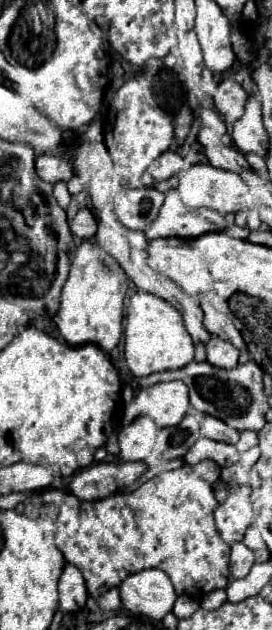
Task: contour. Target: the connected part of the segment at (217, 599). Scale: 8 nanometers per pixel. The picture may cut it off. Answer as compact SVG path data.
M215 589L215 591L211 591L211 593L207 595L207 599L203 601L203 607L205 607L205 609L217 609L217 607L221 607L225 601L227 601L227 593L225 593L223 589Z

